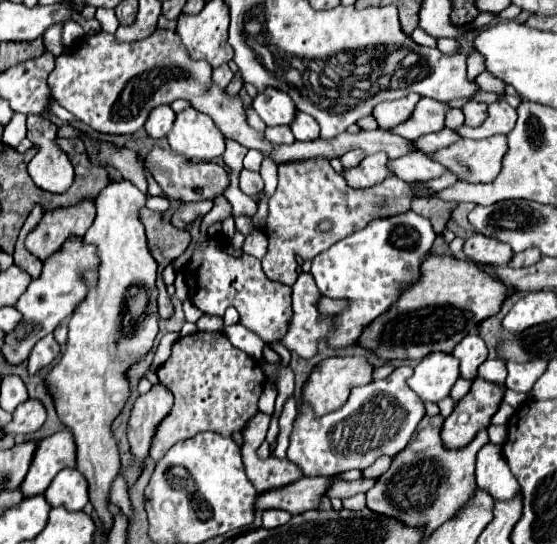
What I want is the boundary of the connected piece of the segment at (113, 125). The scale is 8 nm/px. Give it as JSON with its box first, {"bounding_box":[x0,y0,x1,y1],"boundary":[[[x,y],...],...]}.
{"bounding_box":[48,28,414,164],"boundary":[[[160,28],[150,38],[140,40],[140,42],[130,42],[130,44],[128,42],[118,42],[114,38],[114,34],[108,34],[108,32],[96,32],[92,36],[84,36],[70,52],[56,58],[56,68],[48,78],[48,86],[52,90],[54,100],[62,108],[66,108],[78,120],[82,120],[84,124],[88,124],[90,128],[94,128],[96,132],[102,132],[102,134],[134,134],[136,130],[140,130],[144,126],[152,108],[156,108],[160,104],[172,104],[174,100],[182,98],[182,100],[188,100],[192,104],[192,108],[196,108],[198,112],[208,114],[226,138],[236,140],[238,144],[242,144],[248,150],[252,148],[252,150],[262,152],[264,158],[272,158],[276,164],[306,162],[306,160],[318,160],[318,158],[332,160],[332,158],[340,158],[348,150],[356,150],[356,148],[360,148],[366,154],[386,152],[388,158],[400,158],[404,154],[414,152],[412,142],[408,142],[406,138],[396,138],[396,134],[390,134],[390,132],[380,130],[380,128],[372,130],[372,132],[362,130],[358,134],[344,132],[344,134],[340,134],[336,138],[330,138],[330,140],[318,138],[316,142],[294,142],[290,146],[276,146],[276,144],[268,142],[260,132],[256,132],[254,128],[248,126],[246,112],[244,112],[244,106],[242,106],[242,98],[226,94],[226,90],[222,90],[220,86],[216,86],[212,82],[212,66],[208,66],[206,60],[192,60],[188,50],[180,42],[180,36],[176,32],[160,30]]]}

